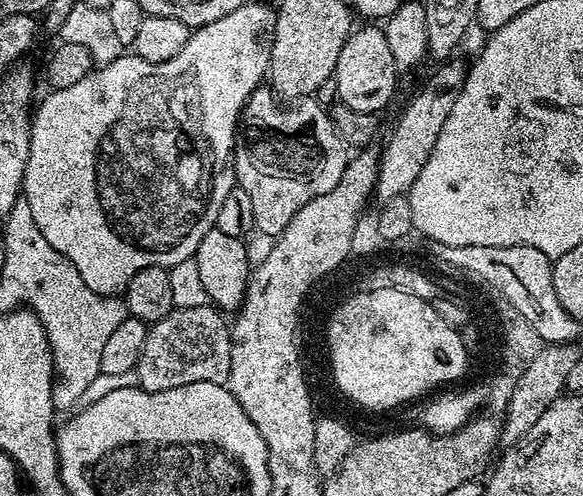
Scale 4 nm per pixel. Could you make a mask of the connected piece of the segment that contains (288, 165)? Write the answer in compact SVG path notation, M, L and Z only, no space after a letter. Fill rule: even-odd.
M261 87L253 91L252 94L248 97L248 102L244 104L244 112L241 116L240 123L239 123L239 129L238 129L238 140L236 143L236 148L234 150L234 181L235 184L242 190L246 191L246 195L250 195L250 204L253 207L254 210L254 223L256 224L255 232L257 234L259 233L265 233L266 236L268 236L268 239L275 239L280 236L280 232L284 230L286 227L286 223L290 223L290 219L294 219L294 215L298 215L298 211L302 211L302 207L306 207L306 203L310 203L310 199L314 199L318 195L326 195L330 191L334 191L334 187L338 187L338 183L342 179L342 175L346 171L346 167L348 166L349 160L350 160L350 149L349 146L344 144L344 140L340 138L338 135L338 131L334 127L334 123L332 122L332 115L331 112L325 106L319 105L318 102L315 101L315 99L301 99L295 104L293 104L291 107L284 107L288 109L280 109L281 102L278 100L275 93L272 92L271 88L268 87Z

